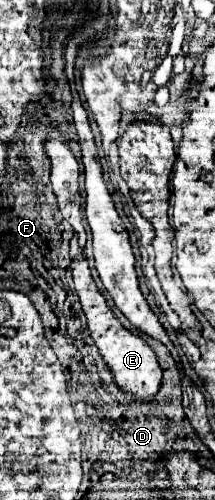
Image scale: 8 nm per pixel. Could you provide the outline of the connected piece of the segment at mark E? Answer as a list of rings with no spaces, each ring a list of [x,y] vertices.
[[[75,235],[71,239],[71,271],[73,271],[75,291],[77,291],[79,301],[83,305],[83,313],[87,315],[91,337],[93,337],[103,361],[107,363],[109,371],[113,373],[115,385],[119,389],[131,393],[133,401],[141,401],[141,403],[151,401],[157,395],[159,387],[161,387],[161,367],[157,363],[157,357],[155,357],[153,349],[139,335],[125,329],[121,325],[121,321],[113,315],[113,311],[109,309],[105,297],[99,293],[99,289],[97,289],[93,277],[91,277],[91,271],[87,267],[87,259],[83,255],[83,249],[77,245]]]

